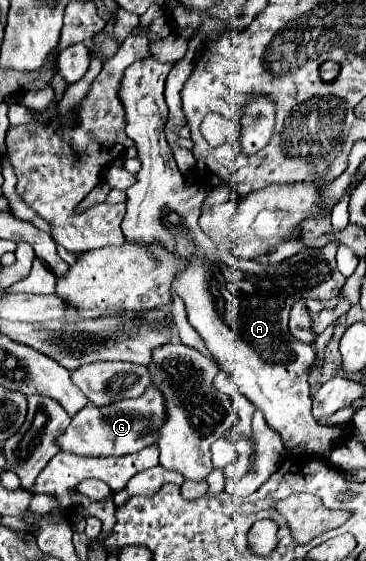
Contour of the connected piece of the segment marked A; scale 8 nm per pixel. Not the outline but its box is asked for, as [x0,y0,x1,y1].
[120,57,348,459]

